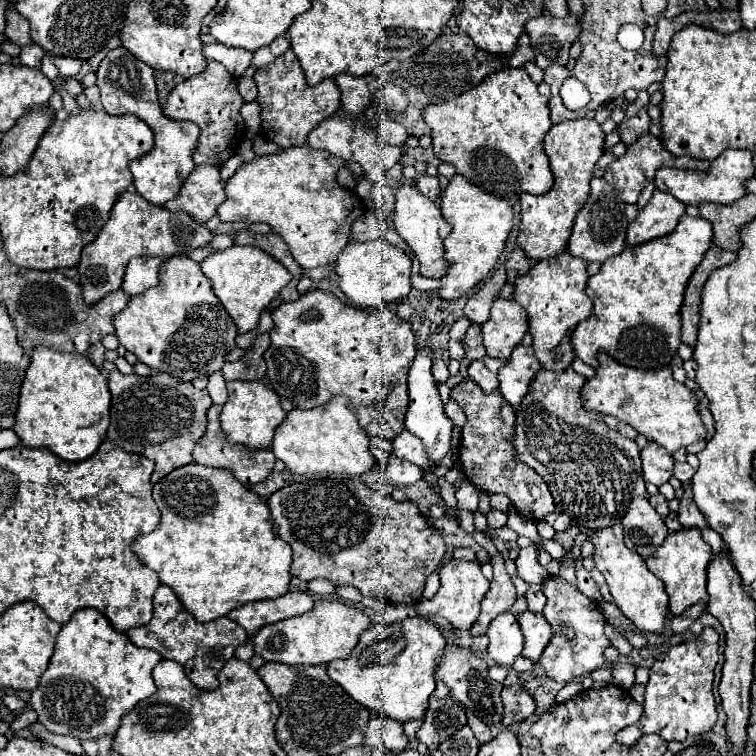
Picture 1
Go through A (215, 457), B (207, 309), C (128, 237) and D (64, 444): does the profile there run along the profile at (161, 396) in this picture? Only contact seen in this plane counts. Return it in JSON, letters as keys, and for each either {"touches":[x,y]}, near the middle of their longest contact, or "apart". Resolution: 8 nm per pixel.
{"A":{"touches":[202,434]},"B":{"touches":[173,375]},"C":"apart","D":{"touches":[109,405]}}

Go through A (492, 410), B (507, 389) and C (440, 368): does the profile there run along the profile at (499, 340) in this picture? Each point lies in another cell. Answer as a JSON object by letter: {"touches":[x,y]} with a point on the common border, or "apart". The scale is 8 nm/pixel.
{"A":"apart","B":{"touches":[512,352]},"C":"apart"}

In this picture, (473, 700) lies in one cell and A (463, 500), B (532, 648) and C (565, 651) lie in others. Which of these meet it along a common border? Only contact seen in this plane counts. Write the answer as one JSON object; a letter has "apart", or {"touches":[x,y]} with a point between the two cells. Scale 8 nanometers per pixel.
{"A":"apart","B":"apart","C":"apart"}

